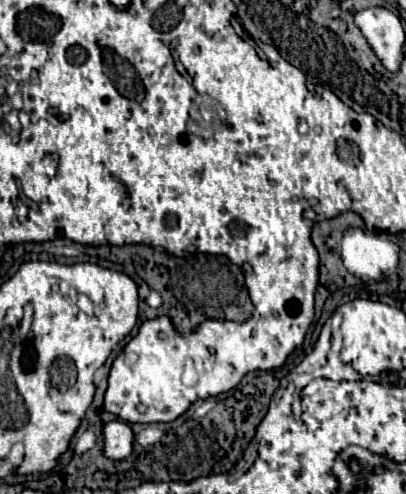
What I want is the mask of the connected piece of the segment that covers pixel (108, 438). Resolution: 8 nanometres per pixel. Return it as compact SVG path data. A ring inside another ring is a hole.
M113 420L103 426L103 456L109 460L123 460L131 454L133 448L133 432L131 426Z

